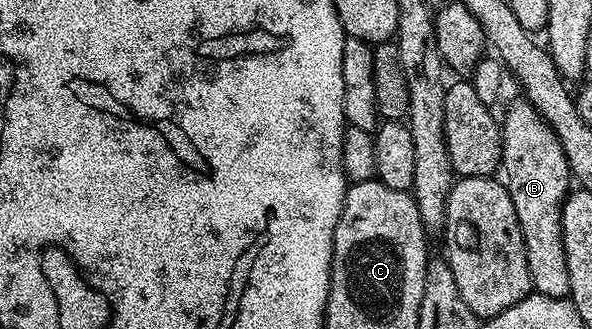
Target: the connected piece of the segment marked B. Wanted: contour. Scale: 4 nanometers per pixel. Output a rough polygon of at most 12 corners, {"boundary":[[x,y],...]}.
{"boundary":[[529,101],[501,120],[506,191],[530,286],[570,293],[568,157]]}

